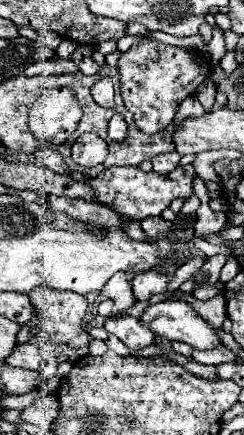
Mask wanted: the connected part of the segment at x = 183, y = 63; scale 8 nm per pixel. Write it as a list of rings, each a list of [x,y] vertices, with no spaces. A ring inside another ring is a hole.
[[[141,38],[119,58],[119,74],[121,74],[121,96],[127,110],[133,114],[135,126],[145,134],[155,134],[165,130],[177,106],[187,98],[195,96],[199,84],[209,74],[207,62],[197,62],[197,54],[185,48],[167,46],[153,38]]]

